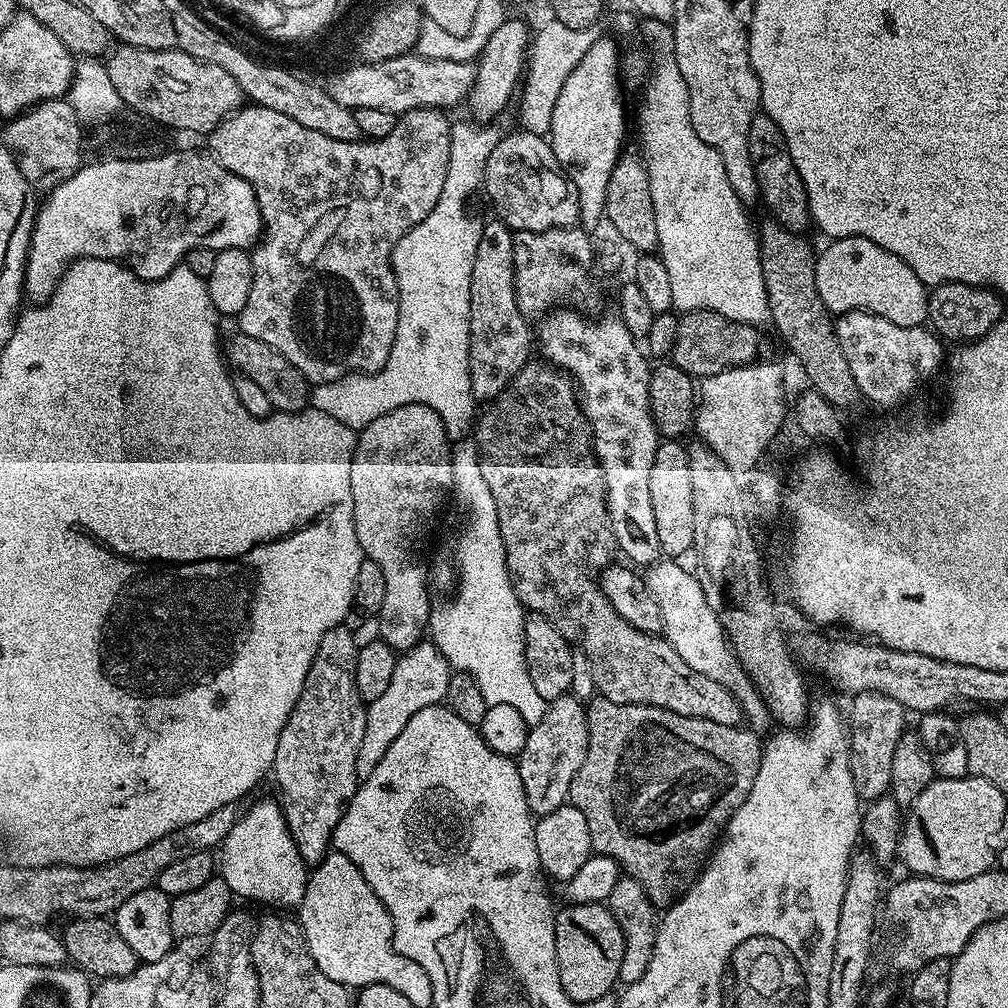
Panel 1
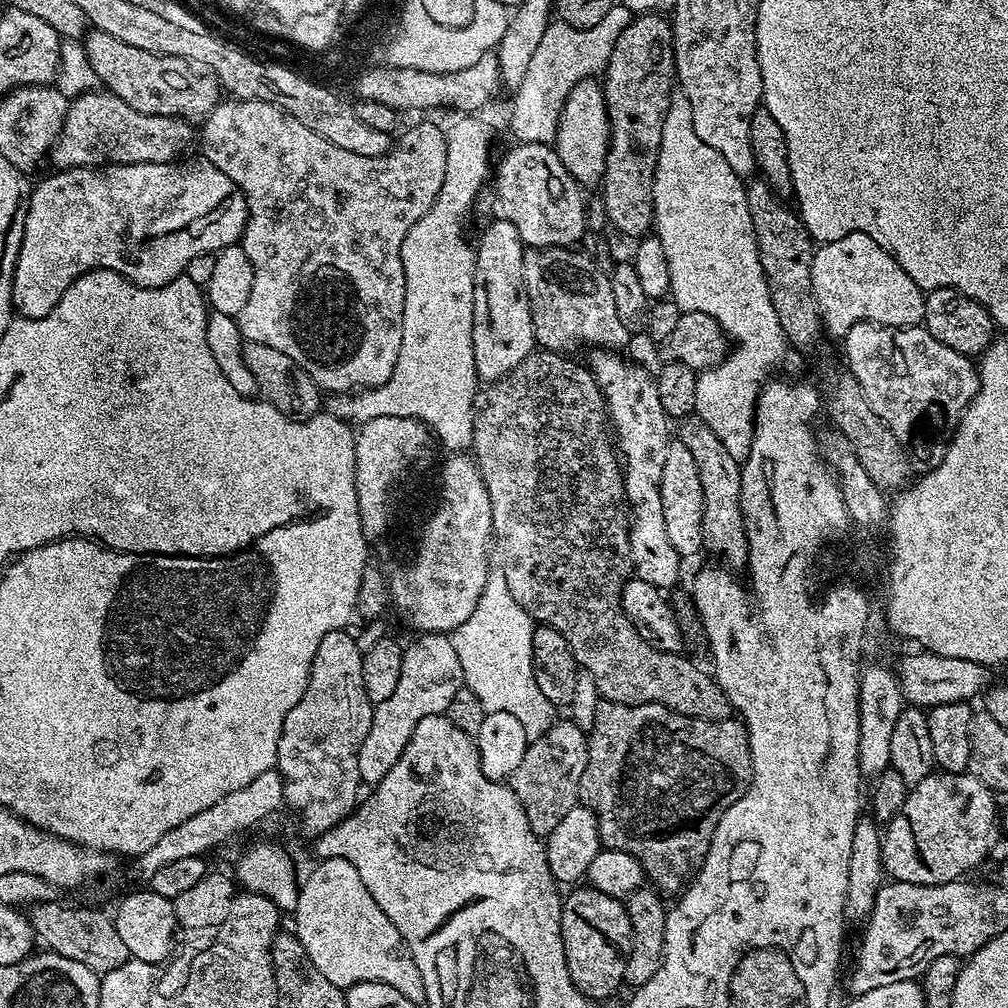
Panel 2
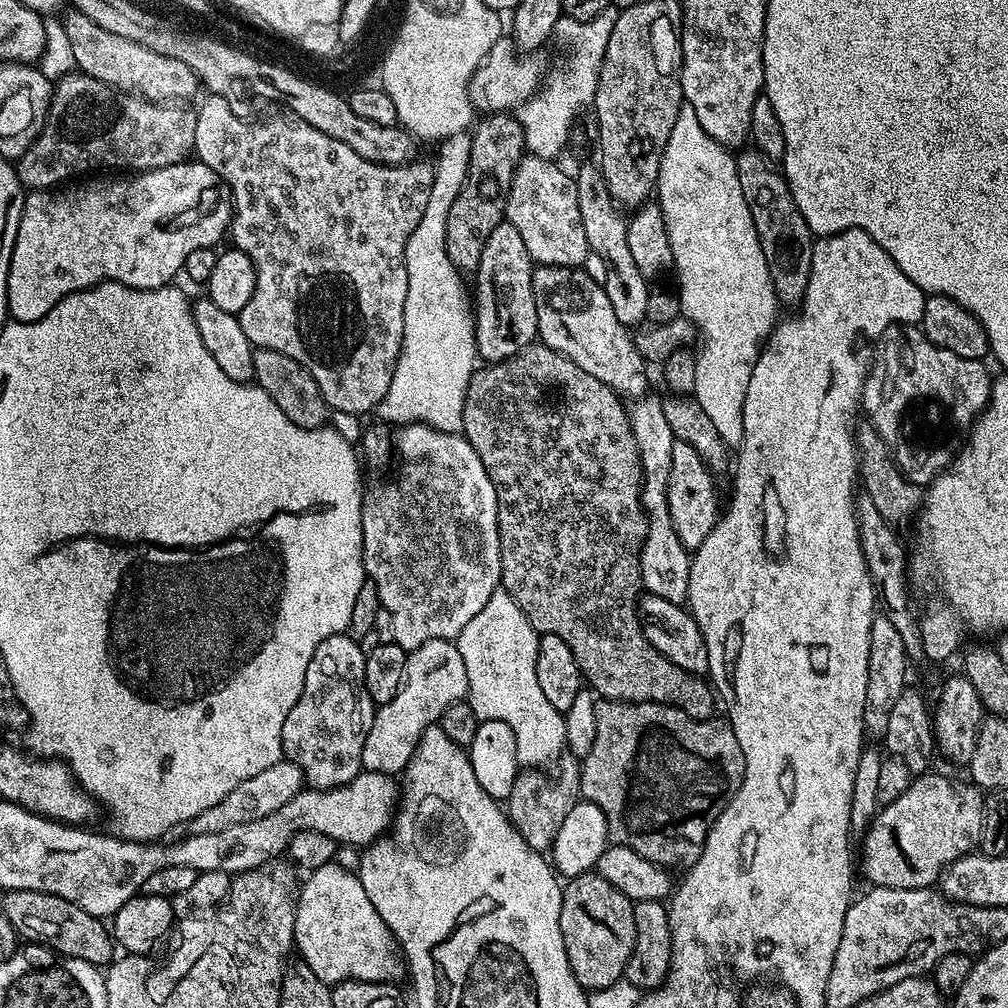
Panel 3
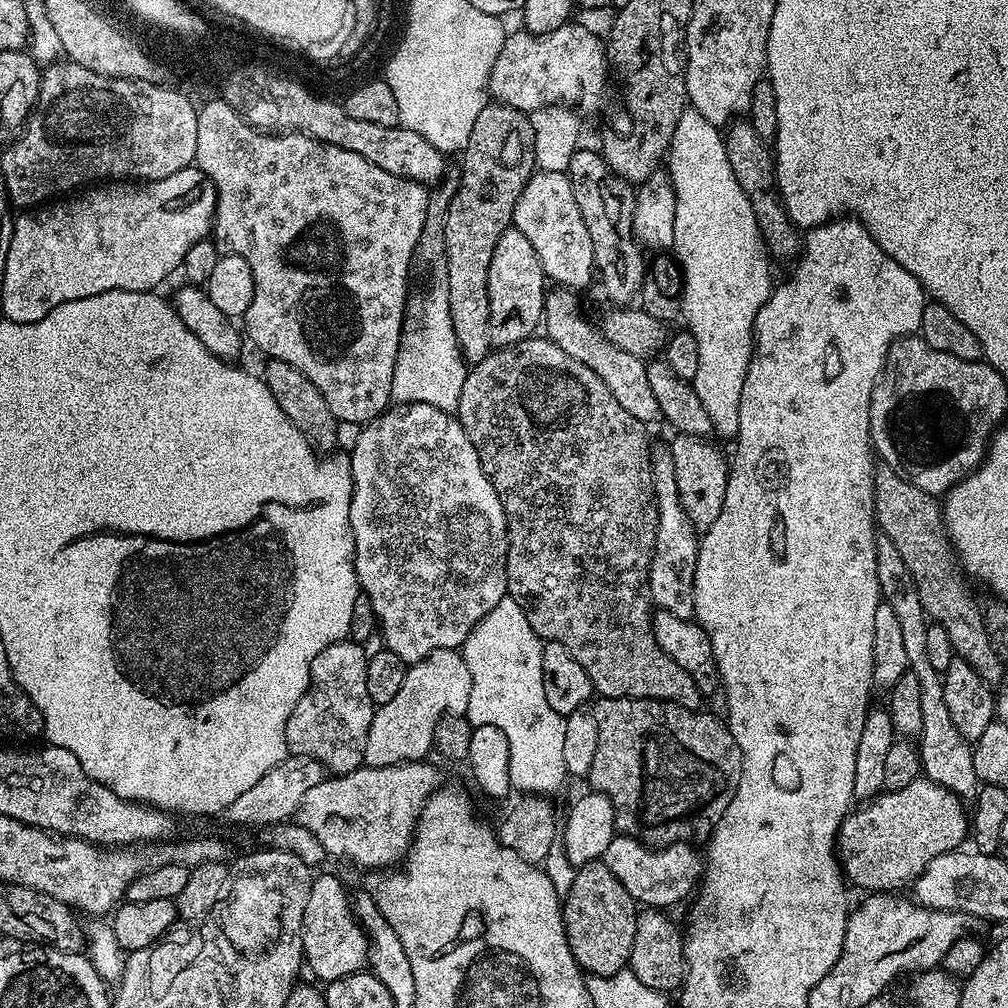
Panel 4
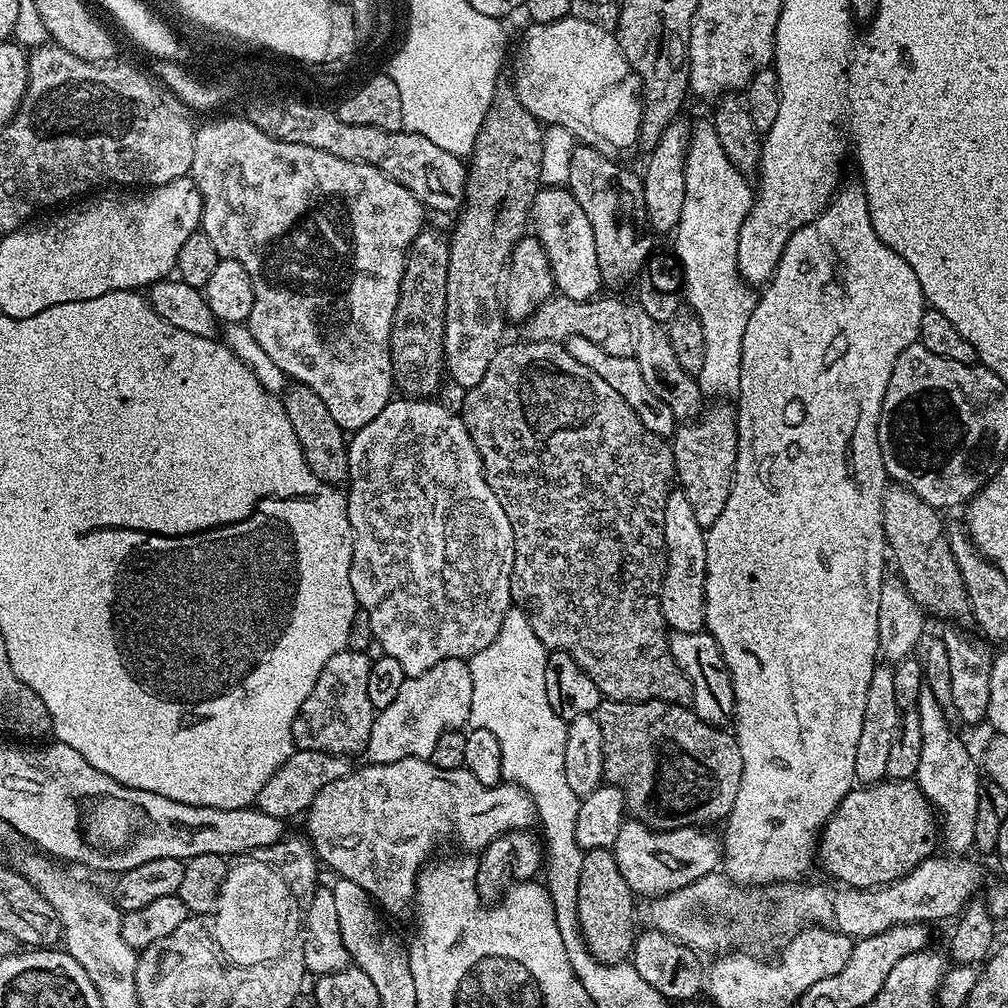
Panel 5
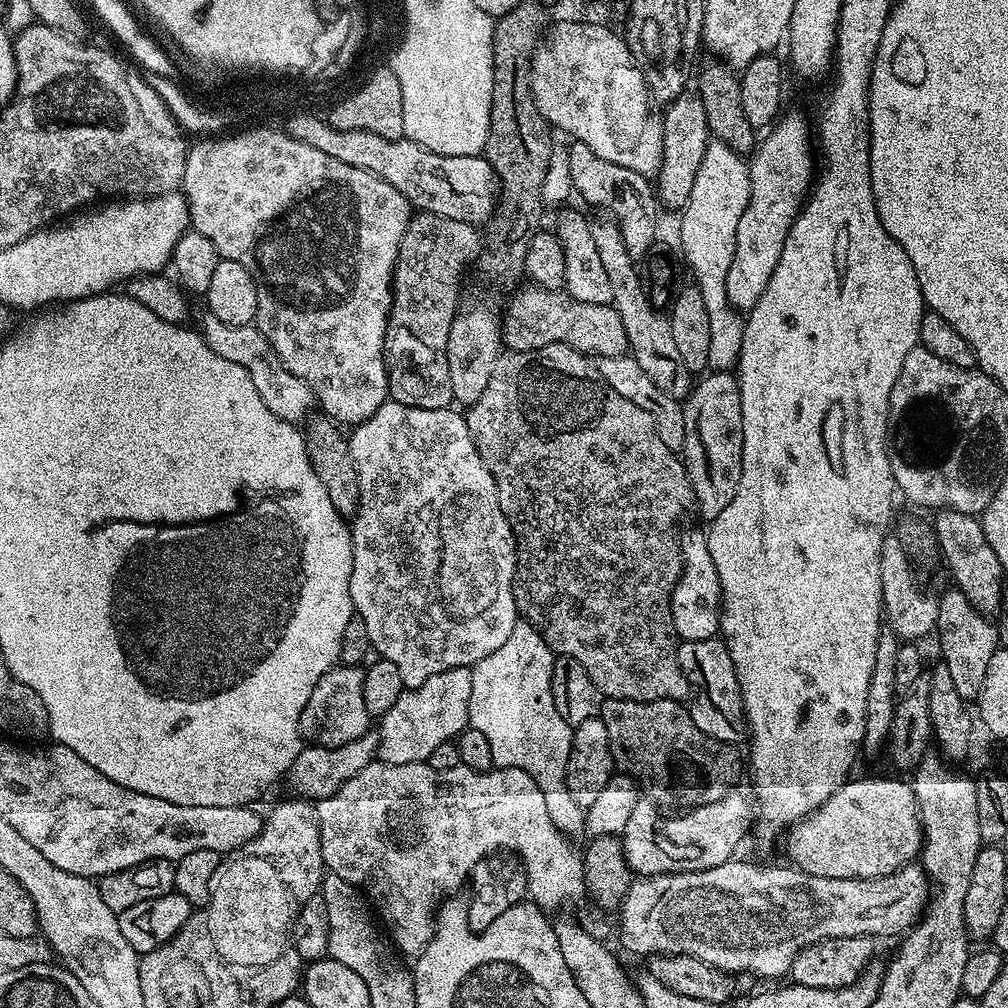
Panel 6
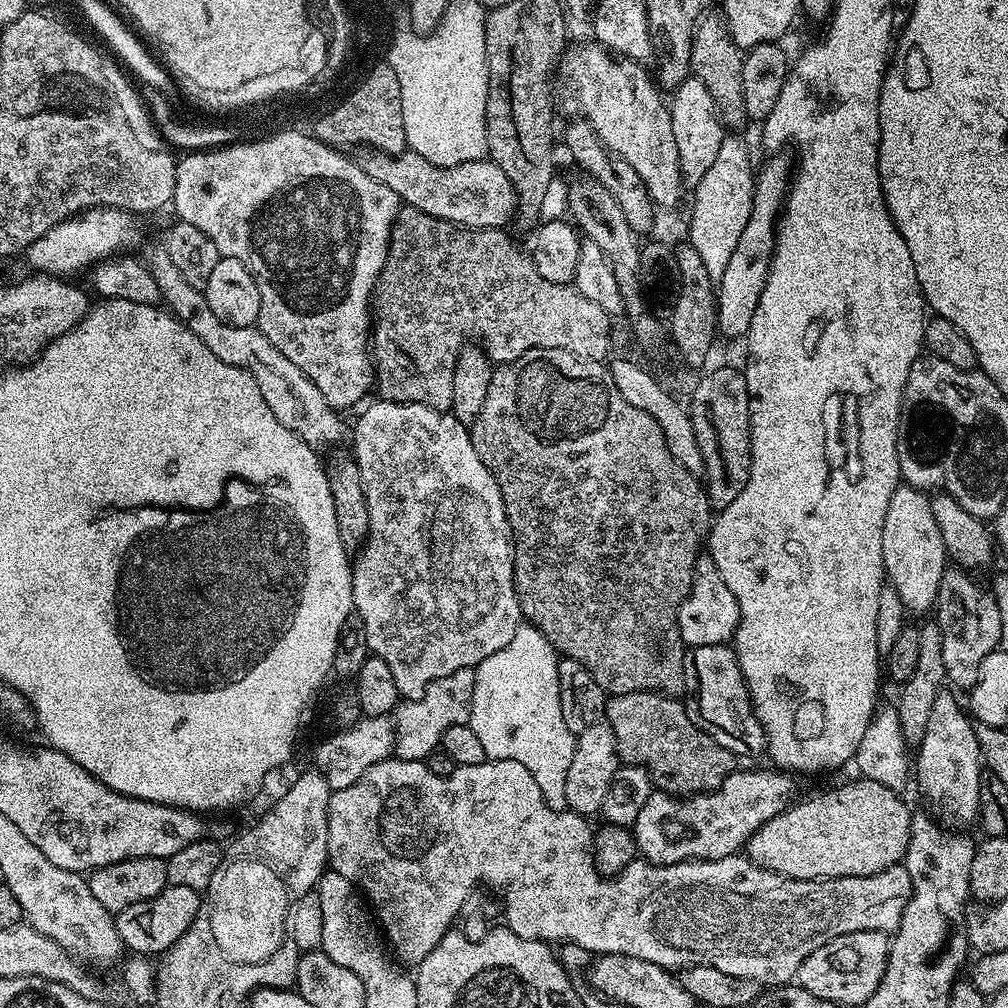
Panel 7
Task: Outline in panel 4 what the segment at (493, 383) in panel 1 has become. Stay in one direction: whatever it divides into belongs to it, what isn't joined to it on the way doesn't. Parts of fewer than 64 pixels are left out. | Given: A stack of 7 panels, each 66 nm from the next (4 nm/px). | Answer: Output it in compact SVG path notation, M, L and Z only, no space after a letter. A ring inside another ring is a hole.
M515 226L507 228L494 246L494 258L490 258L488 271L488 297L490 298L490 322L488 336L496 348L509 348L529 339L535 328L541 327L544 319L544 297L546 277L534 246L526 239L526 234Z

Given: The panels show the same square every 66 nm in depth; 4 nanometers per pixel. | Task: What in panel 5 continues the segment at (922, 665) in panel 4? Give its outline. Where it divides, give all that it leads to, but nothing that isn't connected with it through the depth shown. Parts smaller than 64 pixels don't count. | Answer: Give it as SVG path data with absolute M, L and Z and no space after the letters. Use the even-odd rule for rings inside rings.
M927 686L921 687L914 711L918 714L918 720L922 722L922 754L914 779L924 792L924 797L932 803L938 817L938 836L942 844L949 848L947 851L952 854L967 853L964 851L974 845L974 817L978 814L978 790L982 783L982 772L978 767L977 757L975 760L971 750L960 741L959 734L952 729L952 724L944 713L945 705L940 704L938 698L934 698L934 694Z

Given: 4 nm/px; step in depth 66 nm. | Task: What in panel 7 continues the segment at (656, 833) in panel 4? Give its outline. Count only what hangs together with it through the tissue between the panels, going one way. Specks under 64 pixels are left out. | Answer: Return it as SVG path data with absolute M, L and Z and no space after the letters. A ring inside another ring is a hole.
M631 692L608 696L604 714L606 723L614 730L621 761L645 768L659 791L677 798L714 792L730 773L737 771L738 758L703 732L680 702L662 692Z

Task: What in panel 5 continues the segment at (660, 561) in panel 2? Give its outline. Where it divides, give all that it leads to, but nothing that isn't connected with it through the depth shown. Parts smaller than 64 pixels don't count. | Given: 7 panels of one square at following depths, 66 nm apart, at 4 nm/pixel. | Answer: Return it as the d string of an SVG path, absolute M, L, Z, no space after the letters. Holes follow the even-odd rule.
M679 490L668 493L666 510L664 511L664 545L666 546L666 570L664 579L660 581L660 605L664 620L672 632L703 632L704 615L706 614L706 529L694 518L694 510L686 498L686 494Z

